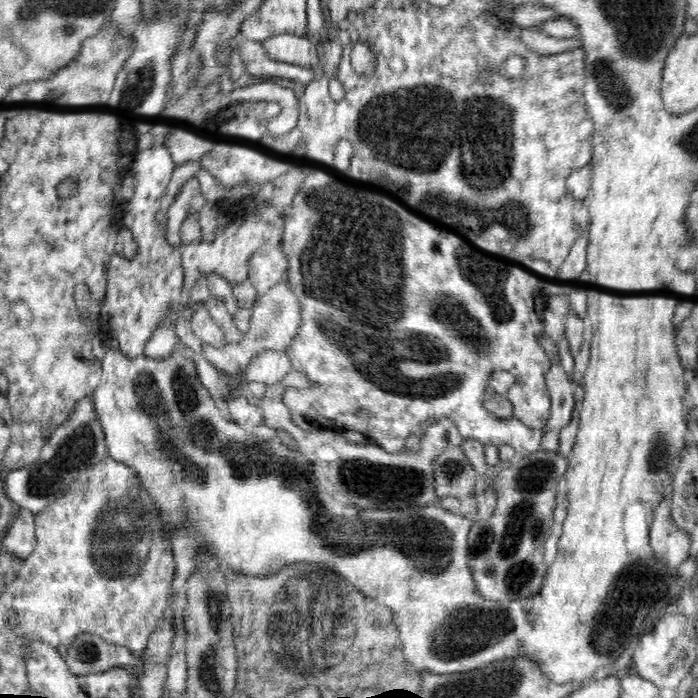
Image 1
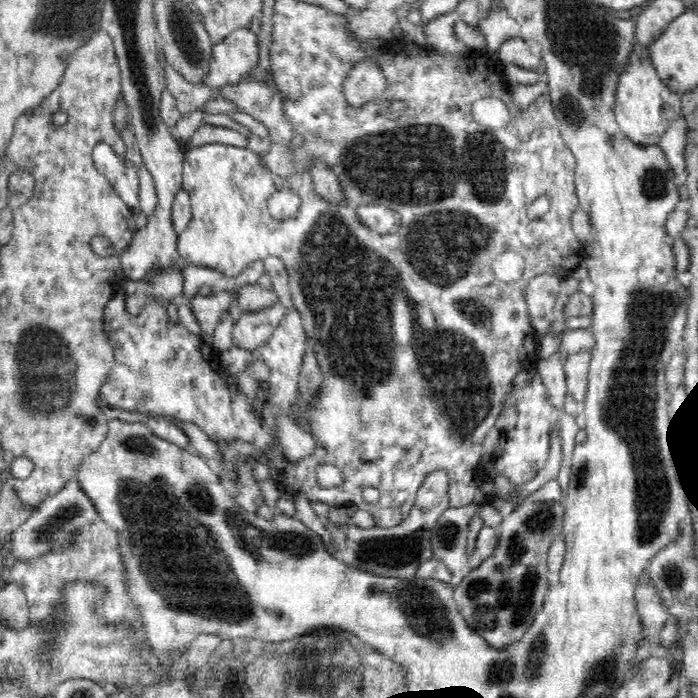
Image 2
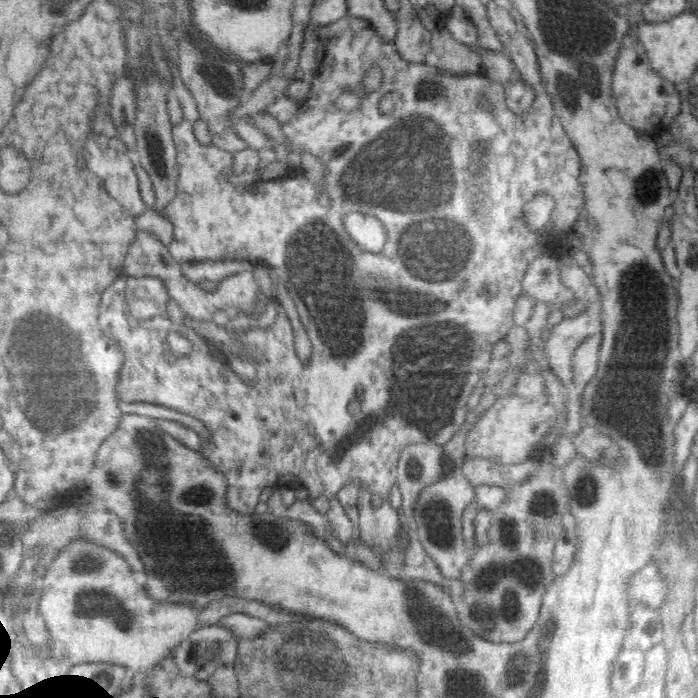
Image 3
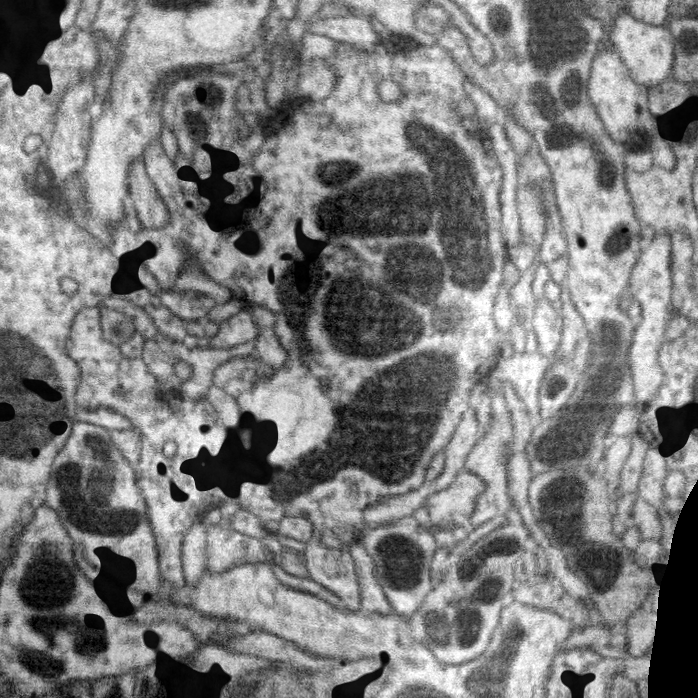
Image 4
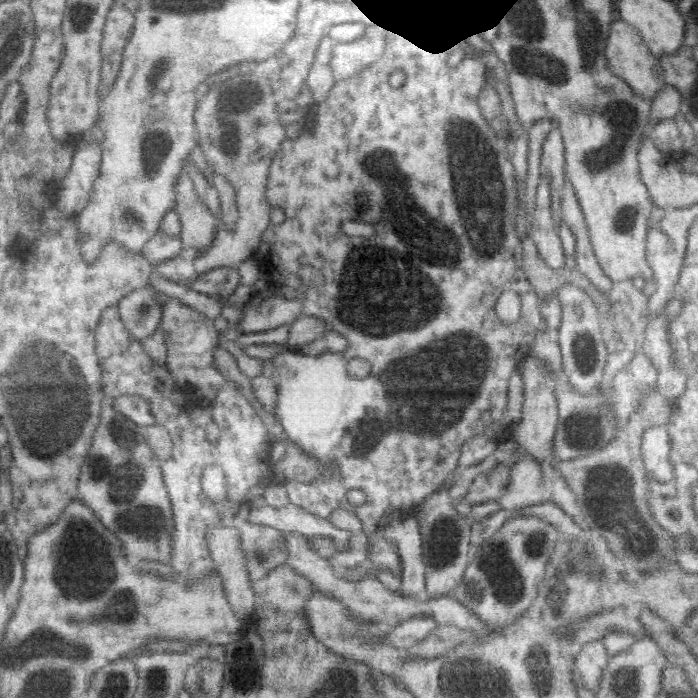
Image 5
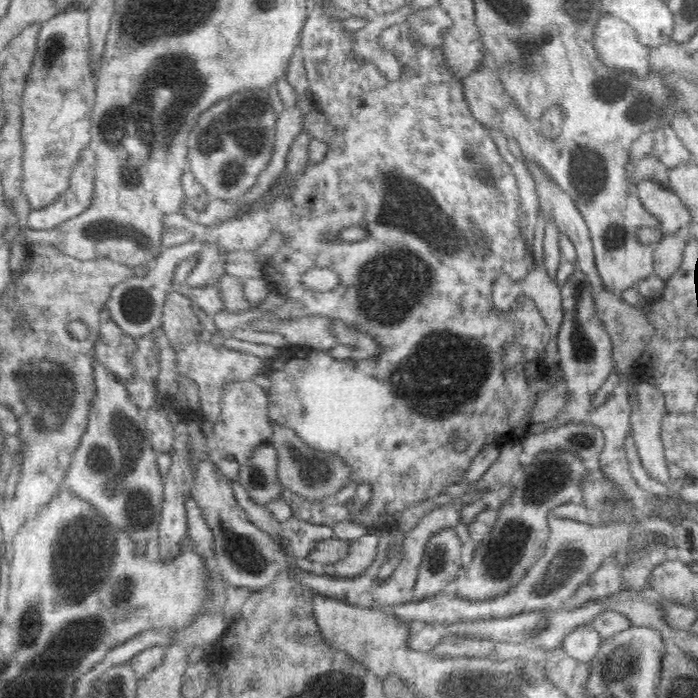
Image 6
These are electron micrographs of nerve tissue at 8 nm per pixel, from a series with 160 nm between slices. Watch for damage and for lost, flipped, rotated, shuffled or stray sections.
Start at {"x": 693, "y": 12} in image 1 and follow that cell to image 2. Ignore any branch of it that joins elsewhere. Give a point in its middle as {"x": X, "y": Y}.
{"x": 650, "y": 24}

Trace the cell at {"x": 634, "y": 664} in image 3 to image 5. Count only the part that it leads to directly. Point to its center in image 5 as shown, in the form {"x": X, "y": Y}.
{"x": 590, "y": 661}

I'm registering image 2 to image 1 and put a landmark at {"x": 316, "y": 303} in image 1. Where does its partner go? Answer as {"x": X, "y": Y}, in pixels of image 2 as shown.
{"x": 340, "y": 380}

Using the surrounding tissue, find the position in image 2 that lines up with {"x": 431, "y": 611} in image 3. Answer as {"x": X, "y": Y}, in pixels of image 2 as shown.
{"x": 429, "y": 609}

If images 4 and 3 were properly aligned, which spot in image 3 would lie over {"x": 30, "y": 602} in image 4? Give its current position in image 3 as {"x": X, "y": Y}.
{"x": 73, "y": 575}

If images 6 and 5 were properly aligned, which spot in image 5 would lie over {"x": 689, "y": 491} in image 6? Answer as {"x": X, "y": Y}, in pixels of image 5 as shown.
{"x": 686, "y": 495}

